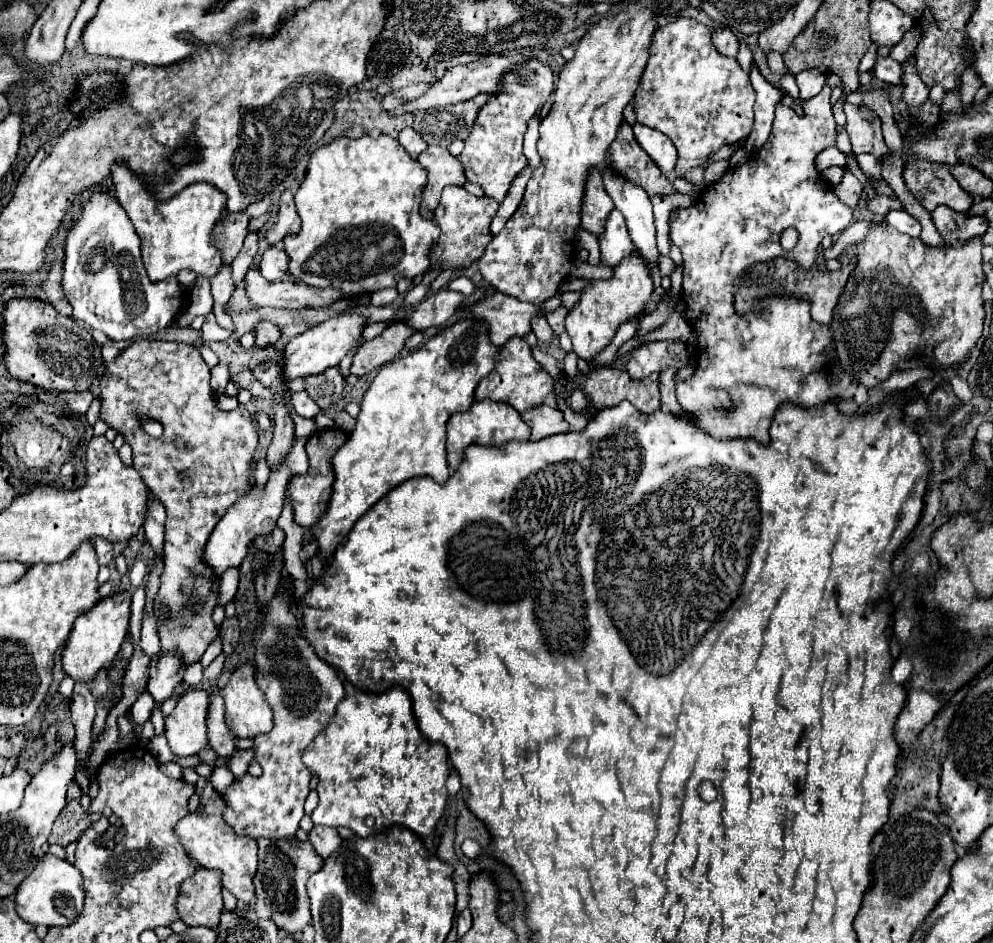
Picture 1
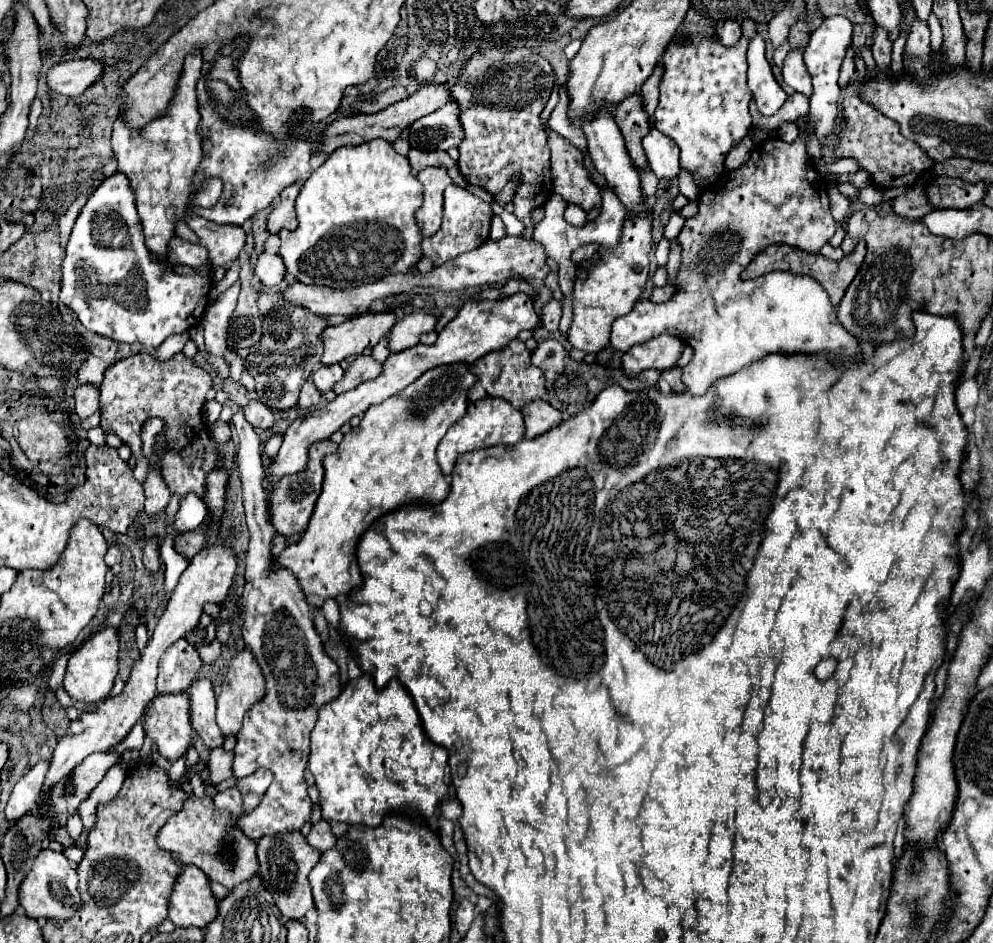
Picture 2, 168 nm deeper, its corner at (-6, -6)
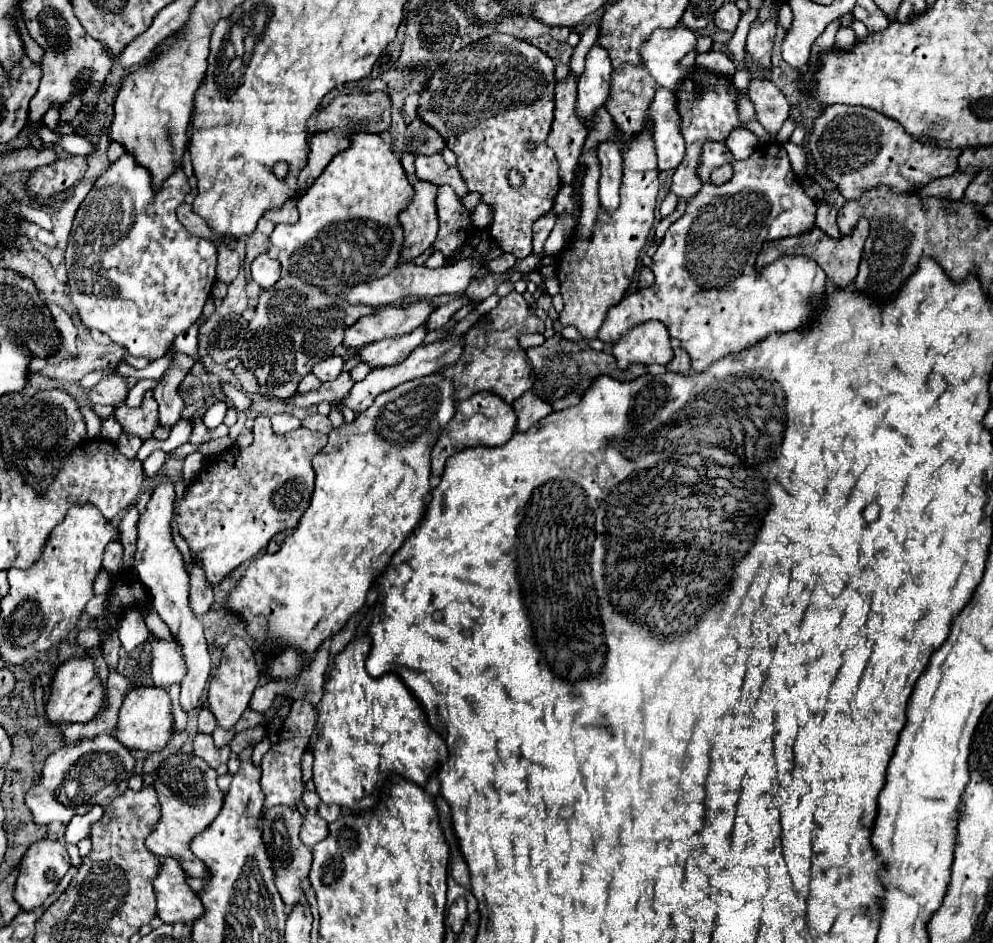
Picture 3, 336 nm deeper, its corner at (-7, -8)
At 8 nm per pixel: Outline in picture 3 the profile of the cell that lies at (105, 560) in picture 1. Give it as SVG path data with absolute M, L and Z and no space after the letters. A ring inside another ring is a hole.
M111 541L105 547L105 559L103 559L105 571L115 575L121 569L121 561L123 561L123 545L119 541Z

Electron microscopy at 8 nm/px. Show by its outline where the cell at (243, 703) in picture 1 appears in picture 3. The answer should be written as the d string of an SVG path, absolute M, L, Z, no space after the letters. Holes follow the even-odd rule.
M231 639L223 647L221 663L219 663L215 677L207 689L209 709L223 729L233 729L233 725L241 719L243 711L249 707L249 701L251 701L255 687L259 685L259 677L261 677L261 671L259 671L255 657L253 657L253 649L243 639Z

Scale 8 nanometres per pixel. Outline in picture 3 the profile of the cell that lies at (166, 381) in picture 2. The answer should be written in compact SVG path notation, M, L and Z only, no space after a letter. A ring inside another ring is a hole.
M147 391L143 397L141 407L129 409L123 401L115 409L115 417L123 427L123 433L137 435L141 439L149 439L155 425L157 425L157 401L153 399L153 393Z

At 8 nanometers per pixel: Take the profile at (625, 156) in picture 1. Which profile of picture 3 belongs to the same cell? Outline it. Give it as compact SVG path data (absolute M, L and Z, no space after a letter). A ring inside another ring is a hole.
M617 67L611 71L607 111L627 137L643 129L643 117L647 117L649 103L655 97L655 85L655 79L643 67Z

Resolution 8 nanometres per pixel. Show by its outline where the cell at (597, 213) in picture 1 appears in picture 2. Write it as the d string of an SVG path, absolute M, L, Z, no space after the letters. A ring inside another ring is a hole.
M548 129L548 147L552 151L552 183L566 203L582 207L586 213L602 203L602 189L592 181L584 167L584 153L570 141Z

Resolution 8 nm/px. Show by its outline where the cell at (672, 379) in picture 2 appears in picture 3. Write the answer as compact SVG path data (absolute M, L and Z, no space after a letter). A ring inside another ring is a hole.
M675 349L675 355L673 359L667 363L667 369L669 371L675 371L675 373L691 373L691 361L689 361L689 355L683 351L683 349Z

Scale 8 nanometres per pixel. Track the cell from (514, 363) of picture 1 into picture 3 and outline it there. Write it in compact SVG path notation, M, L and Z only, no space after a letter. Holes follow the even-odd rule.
M517 291L505 295L495 309L487 313L491 319L491 331L467 331L467 355L455 363L455 367L443 367L439 371L441 377L451 379L455 387L455 399L467 399L479 391L491 391L499 395L503 401L513 403L525 391L533 389L531 381L531 365L527 359L525 349L519 345L519 337L525 333L541 333L545 331L545 323L531 315L527 301Z

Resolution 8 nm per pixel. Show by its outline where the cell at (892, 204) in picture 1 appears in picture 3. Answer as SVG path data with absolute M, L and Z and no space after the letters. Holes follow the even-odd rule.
M955 171L949 177L941 177L941 179L931 181L919 193L923 197L941 197L941 199L947 199L947 201L959 201L963 197L963 191L967 189L967 185L971 183L973 177L975 177L975 173Z

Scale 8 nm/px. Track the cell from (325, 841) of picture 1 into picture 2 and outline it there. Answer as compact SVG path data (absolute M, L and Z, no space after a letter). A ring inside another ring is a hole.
M320 821L320 823L312 825L310 835L308 835L306 839L308 839L308 843L310 843L314 849L318 849L320 853L332 849L334 843L336 843L336 837L334 837L328 821Z

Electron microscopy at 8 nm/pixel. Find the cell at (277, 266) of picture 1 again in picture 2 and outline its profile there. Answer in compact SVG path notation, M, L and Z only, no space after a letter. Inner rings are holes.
M262 253L258 257L258 263L256 263L254 273L260 277L262 285L276 287L284 279L284 275L286 275L286 267L284 267L284 261L282 261L280 255Z

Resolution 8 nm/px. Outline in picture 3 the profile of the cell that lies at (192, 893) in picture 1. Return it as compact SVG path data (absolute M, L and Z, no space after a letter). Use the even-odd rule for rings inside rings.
M163 859L159 875L153 881L157 897L157 915L163 923L191 925L203 915L203 905L195 891L185 883L185 873L175 859Z

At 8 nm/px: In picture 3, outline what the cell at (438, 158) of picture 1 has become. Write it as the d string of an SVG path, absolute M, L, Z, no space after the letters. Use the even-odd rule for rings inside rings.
M415 181L413 183L415 197L399 213L399 223L403 227L403 249L399 263L409 263L411 259L419 257L437 237L439 221L437 221L437 211L435 211L435 191L437 185Z

